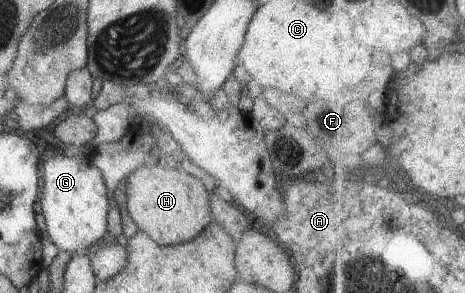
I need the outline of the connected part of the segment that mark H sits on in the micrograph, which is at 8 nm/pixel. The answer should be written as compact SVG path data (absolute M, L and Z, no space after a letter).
M138 166L125 177L126 211L136 228L146 233L158 246L190 241L212 221L208 194L200 180L174 168Z

